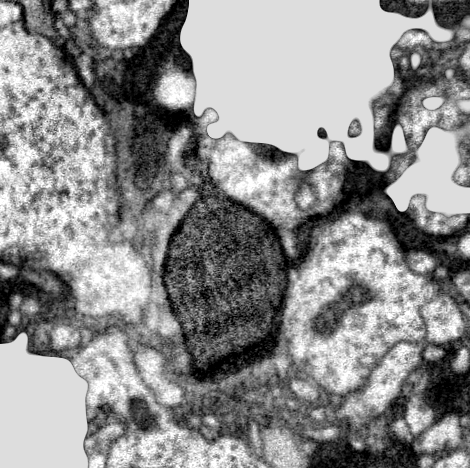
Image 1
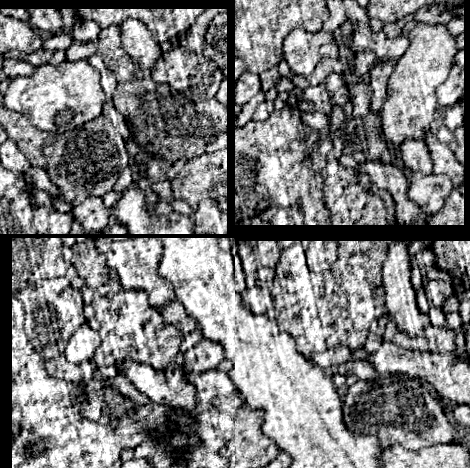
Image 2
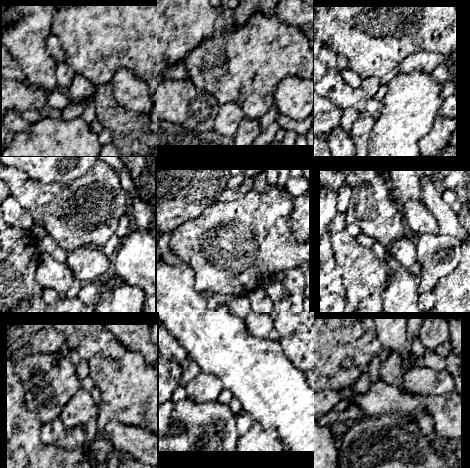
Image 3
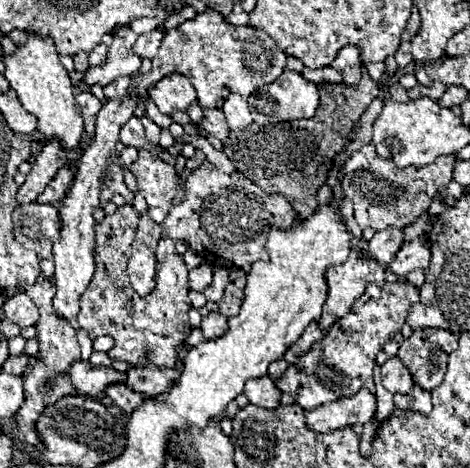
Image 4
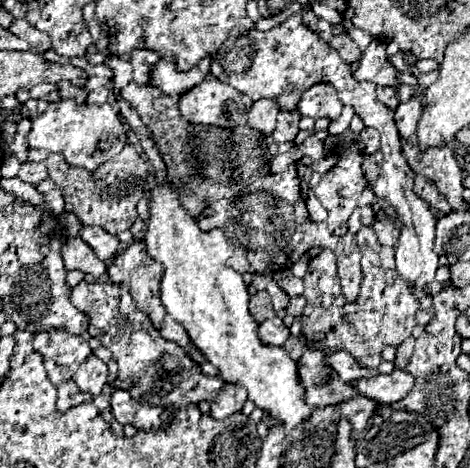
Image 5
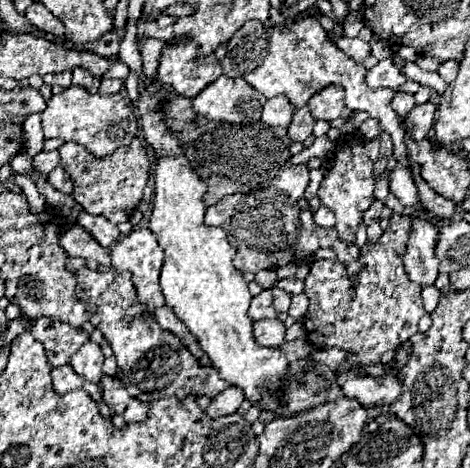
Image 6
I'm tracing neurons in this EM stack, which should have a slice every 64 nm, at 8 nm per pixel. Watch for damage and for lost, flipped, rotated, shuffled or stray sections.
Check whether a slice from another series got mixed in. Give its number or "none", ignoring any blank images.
1

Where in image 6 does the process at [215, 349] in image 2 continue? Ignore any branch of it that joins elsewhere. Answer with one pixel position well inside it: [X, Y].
[226, 403]

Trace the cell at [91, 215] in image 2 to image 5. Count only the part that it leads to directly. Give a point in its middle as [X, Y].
[106, 246]

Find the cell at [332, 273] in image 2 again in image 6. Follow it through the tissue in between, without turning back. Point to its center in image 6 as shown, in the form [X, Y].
[378, 312]

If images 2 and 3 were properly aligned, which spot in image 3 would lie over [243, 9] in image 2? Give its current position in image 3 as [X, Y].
[233, 57]

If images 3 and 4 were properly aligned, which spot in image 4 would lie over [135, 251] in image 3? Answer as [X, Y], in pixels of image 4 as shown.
[330, 235]

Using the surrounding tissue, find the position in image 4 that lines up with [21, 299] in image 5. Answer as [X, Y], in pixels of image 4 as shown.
[469, 301]

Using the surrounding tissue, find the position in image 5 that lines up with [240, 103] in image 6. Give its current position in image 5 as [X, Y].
[228, 106]

